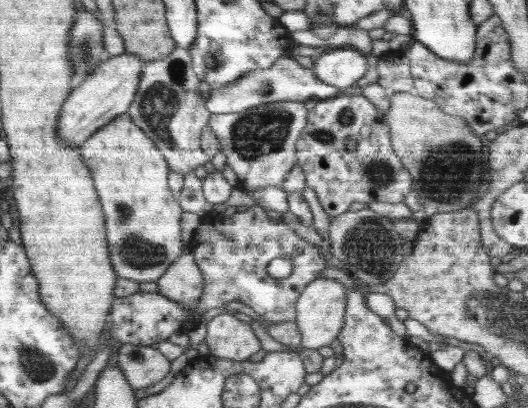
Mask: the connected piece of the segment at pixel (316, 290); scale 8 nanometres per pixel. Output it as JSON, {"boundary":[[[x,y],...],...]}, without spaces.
{"boundary":[[[318,278],[314,285],[302,294],[302,301],[298,301],[298,321],[294,321],[301,331],[300,349],[320,349],[329,346],[345,324],[345,309],[348,303],[348,289],[344,284],[330,278]]]}

